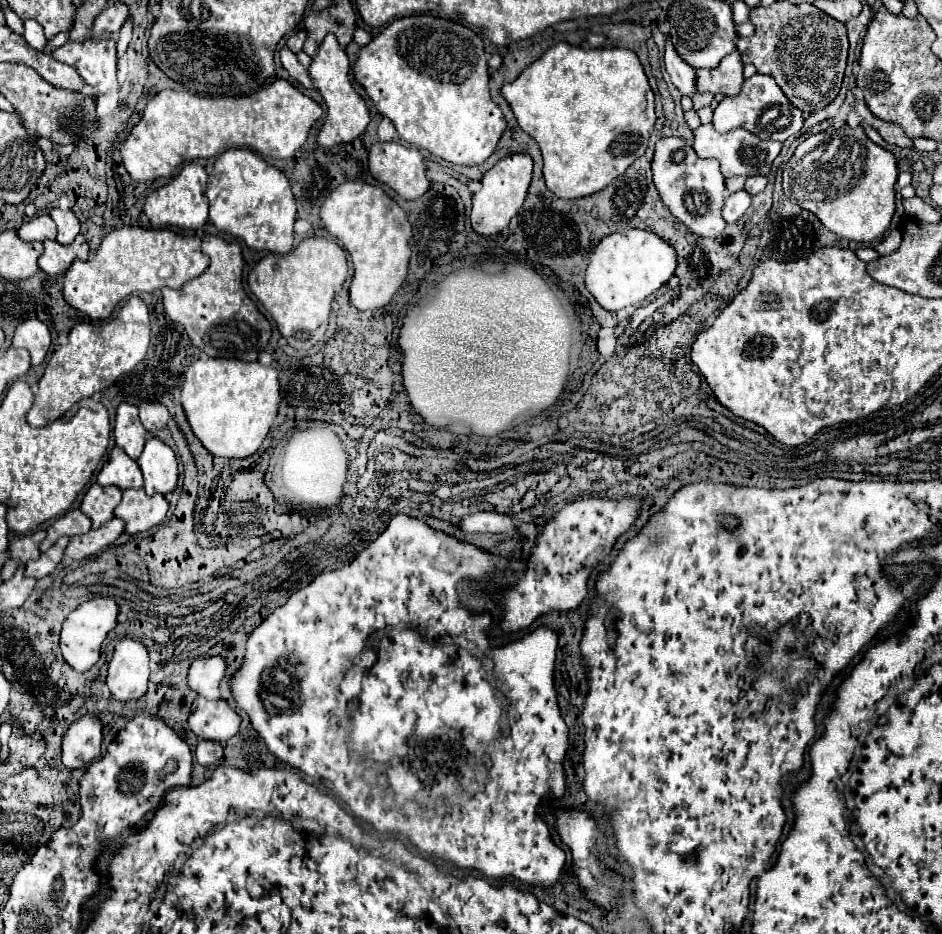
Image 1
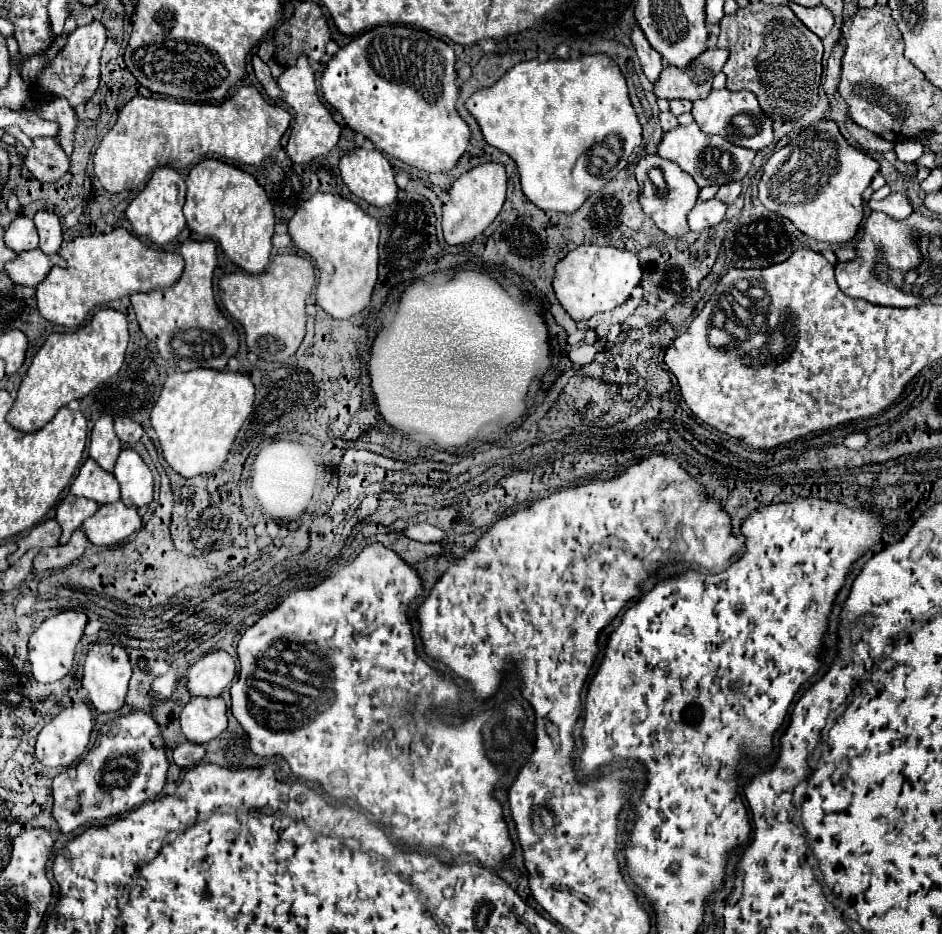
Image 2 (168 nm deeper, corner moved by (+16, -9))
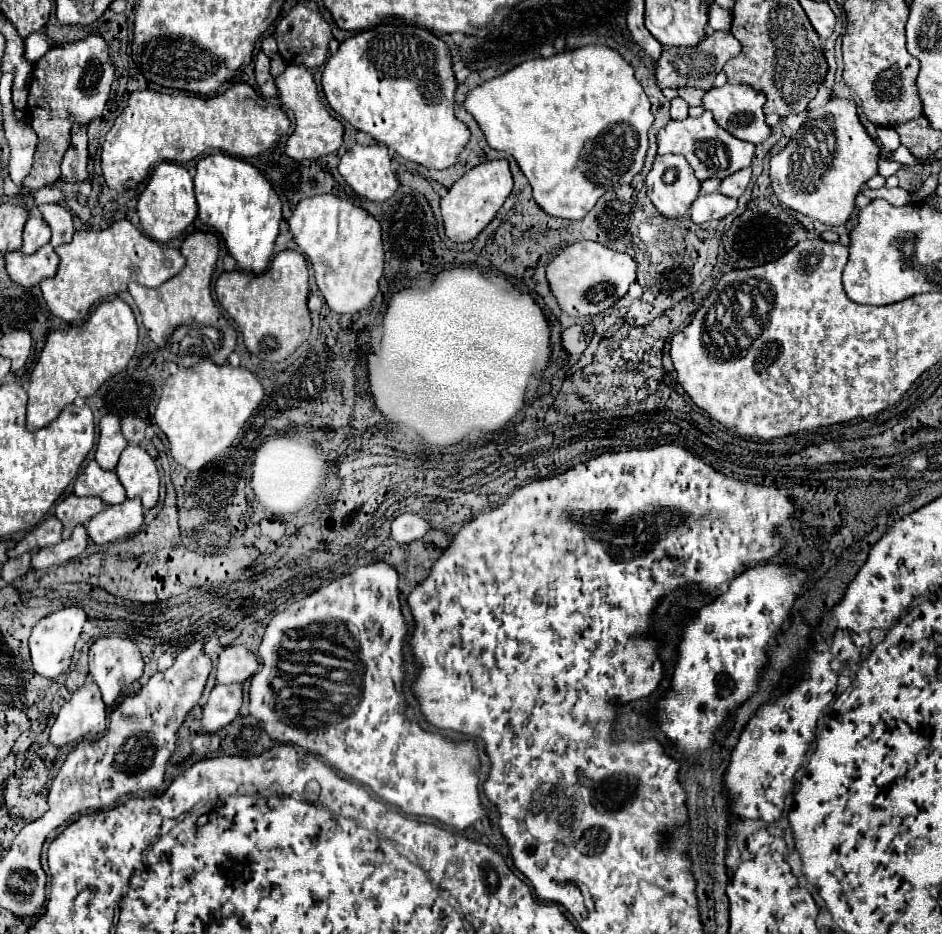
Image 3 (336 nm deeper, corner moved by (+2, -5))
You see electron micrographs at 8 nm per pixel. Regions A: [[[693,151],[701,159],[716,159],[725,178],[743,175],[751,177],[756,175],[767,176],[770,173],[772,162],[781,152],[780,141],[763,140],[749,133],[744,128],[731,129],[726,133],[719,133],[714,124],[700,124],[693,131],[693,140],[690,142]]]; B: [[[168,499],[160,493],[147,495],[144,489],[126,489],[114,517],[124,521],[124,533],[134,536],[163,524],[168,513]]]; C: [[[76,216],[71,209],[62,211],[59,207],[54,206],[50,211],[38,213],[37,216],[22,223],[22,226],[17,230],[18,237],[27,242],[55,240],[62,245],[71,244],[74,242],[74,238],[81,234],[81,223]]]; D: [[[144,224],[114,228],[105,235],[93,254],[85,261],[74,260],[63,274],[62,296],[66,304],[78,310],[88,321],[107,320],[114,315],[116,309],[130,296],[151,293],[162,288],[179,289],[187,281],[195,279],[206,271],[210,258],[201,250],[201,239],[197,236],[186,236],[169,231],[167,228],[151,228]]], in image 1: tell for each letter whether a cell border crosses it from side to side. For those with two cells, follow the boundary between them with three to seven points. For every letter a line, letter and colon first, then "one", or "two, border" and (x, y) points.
A: one
B: one
C: two, border (48, 212), (56, 225), (55, 239)
D: one

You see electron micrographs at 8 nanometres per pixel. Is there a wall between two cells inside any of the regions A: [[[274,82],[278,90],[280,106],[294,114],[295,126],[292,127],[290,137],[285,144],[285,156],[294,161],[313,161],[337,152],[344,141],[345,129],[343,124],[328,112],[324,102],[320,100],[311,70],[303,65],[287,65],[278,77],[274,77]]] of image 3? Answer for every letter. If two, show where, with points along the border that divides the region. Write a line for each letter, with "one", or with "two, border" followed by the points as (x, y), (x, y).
A: one

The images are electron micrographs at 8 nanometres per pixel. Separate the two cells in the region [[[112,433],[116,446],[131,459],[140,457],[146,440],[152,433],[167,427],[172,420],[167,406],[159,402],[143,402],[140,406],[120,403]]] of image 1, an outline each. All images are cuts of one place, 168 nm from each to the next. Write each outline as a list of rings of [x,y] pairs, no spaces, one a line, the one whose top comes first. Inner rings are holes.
[[[143,402],[137,406],[139,412],[139,421],[149,434],[167,427],[168,421],[172,420],[167,406],[159,402]]]
[[[120,403],[115,415],[116,423],[112,425],[115,445],[128,457],[137,460],[150,436],[139,421],[138,408],[130,403]]]

